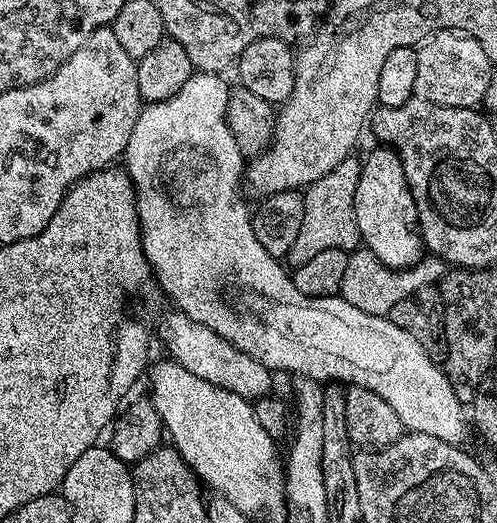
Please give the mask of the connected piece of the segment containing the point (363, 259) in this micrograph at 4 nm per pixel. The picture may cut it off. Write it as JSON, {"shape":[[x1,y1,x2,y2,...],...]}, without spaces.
{"shape":[[358,247,349,253,347,271,343,274,339,296,347,303,359,307,359,311,367,311,367,315,389,317,395,303,407,299,407,295,415,295,415,291,436,286,446,272,446,262,432,255,422,256,421,261,409,269,392,269,379,263,371,250]]}

